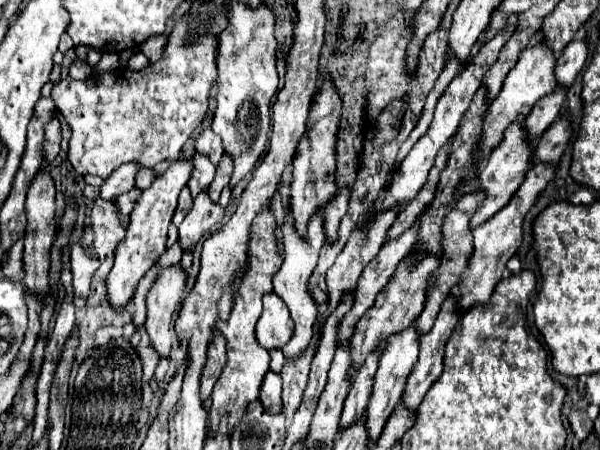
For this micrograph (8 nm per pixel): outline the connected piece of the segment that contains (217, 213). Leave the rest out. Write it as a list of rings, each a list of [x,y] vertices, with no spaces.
[[[208,189],[200,191],[200,195],[194,199],[194,207],[186,215],[186,219],[180,225],[180,245],[182,249],[194,247],[210,227],[217,226],[224,217],[224,209],[220,203],[214,203],[208,195]]]

